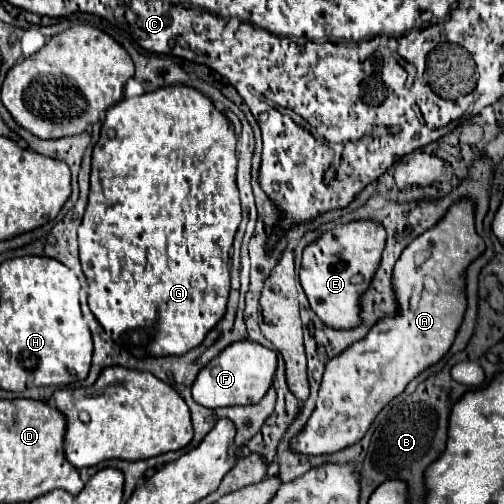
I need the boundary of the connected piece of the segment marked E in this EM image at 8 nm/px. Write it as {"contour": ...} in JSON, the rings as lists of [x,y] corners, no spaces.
{"contour":[[[373,219],[349,221],[345,225],[333,227],[305,247],[299,279],[311,309],[321,317],[321,321],[335,325],[335,329],[351,329],[361,323],[359,297],[369,287],[383,249],[385,229]]]}

